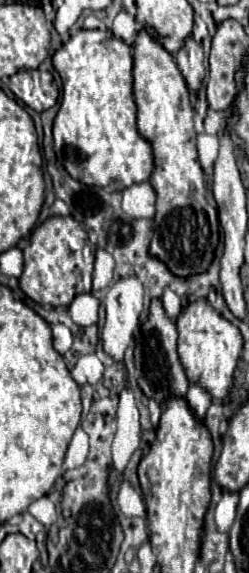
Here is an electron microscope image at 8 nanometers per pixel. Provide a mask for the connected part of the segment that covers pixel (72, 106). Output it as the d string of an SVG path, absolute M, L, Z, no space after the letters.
M81 29L53 55L53 67L61 75L63 83L63 101L53 123L53 139L57 159L67 169L67 173L75 181L85 183L89 187L113 187L115 191L123 191L135 183L147 181L153 171L153 153L151 145L139 135L135 123L137 107L133 99L131 47L119 41L111 31Z

